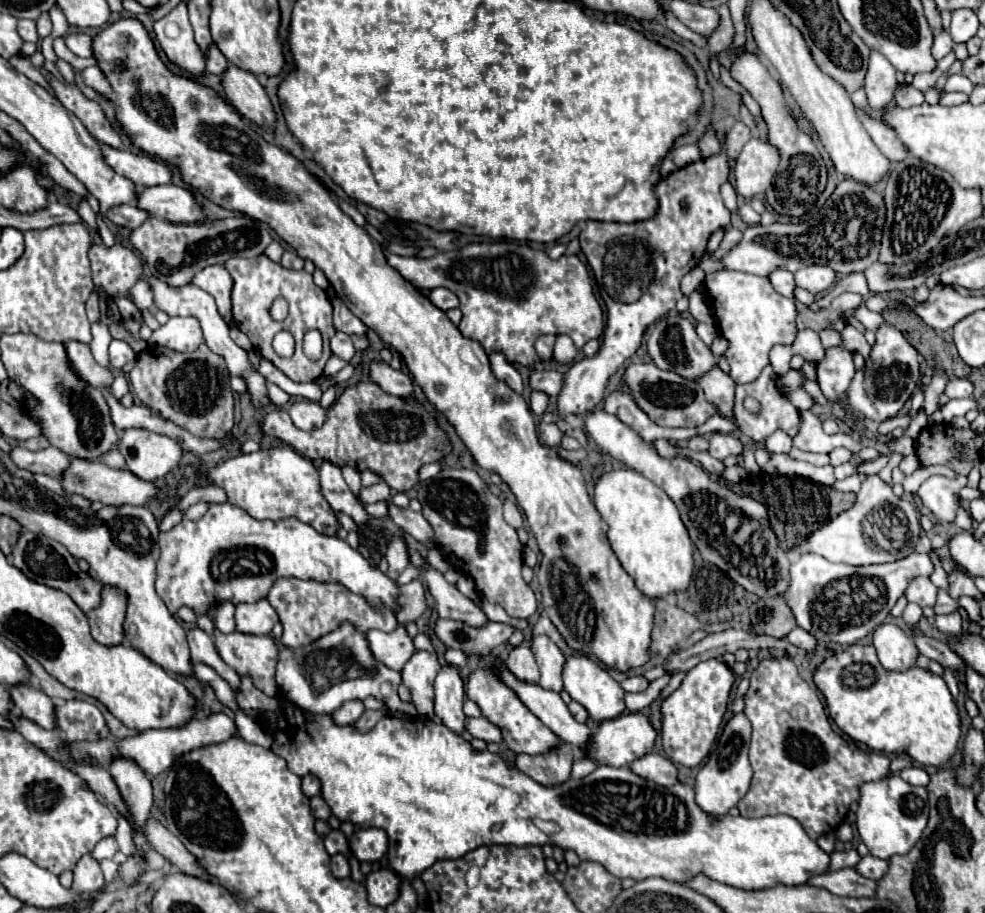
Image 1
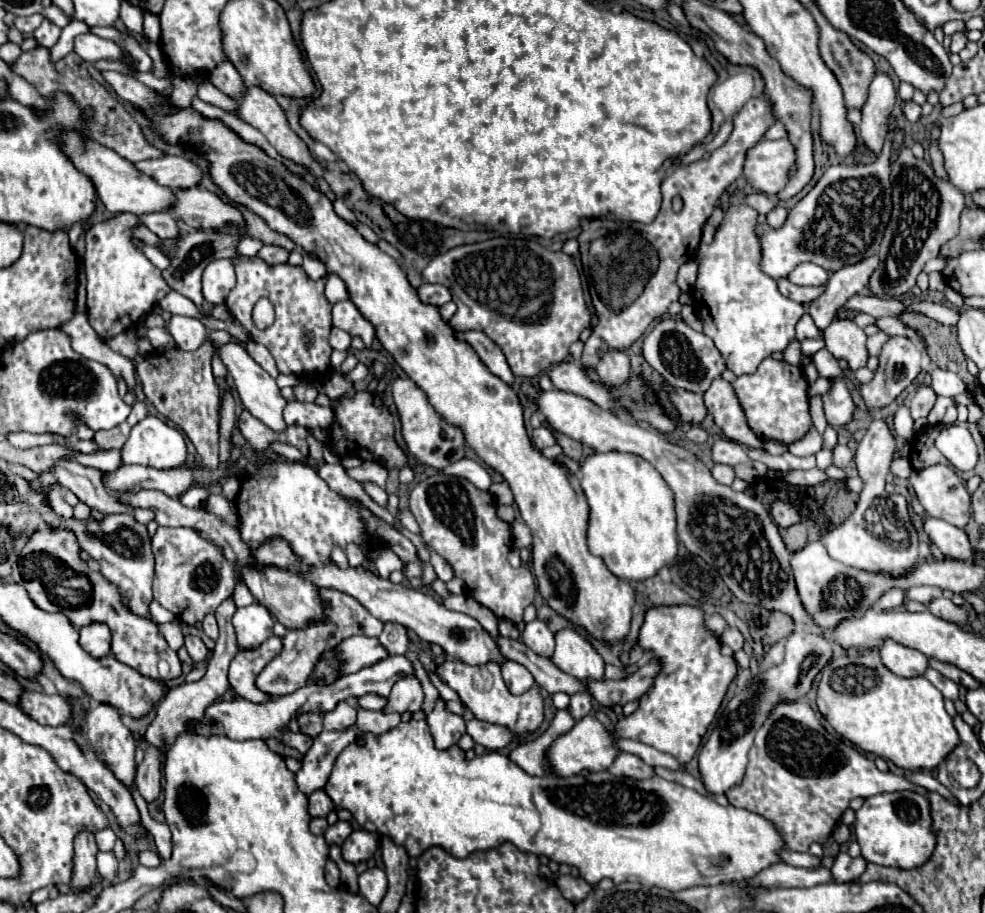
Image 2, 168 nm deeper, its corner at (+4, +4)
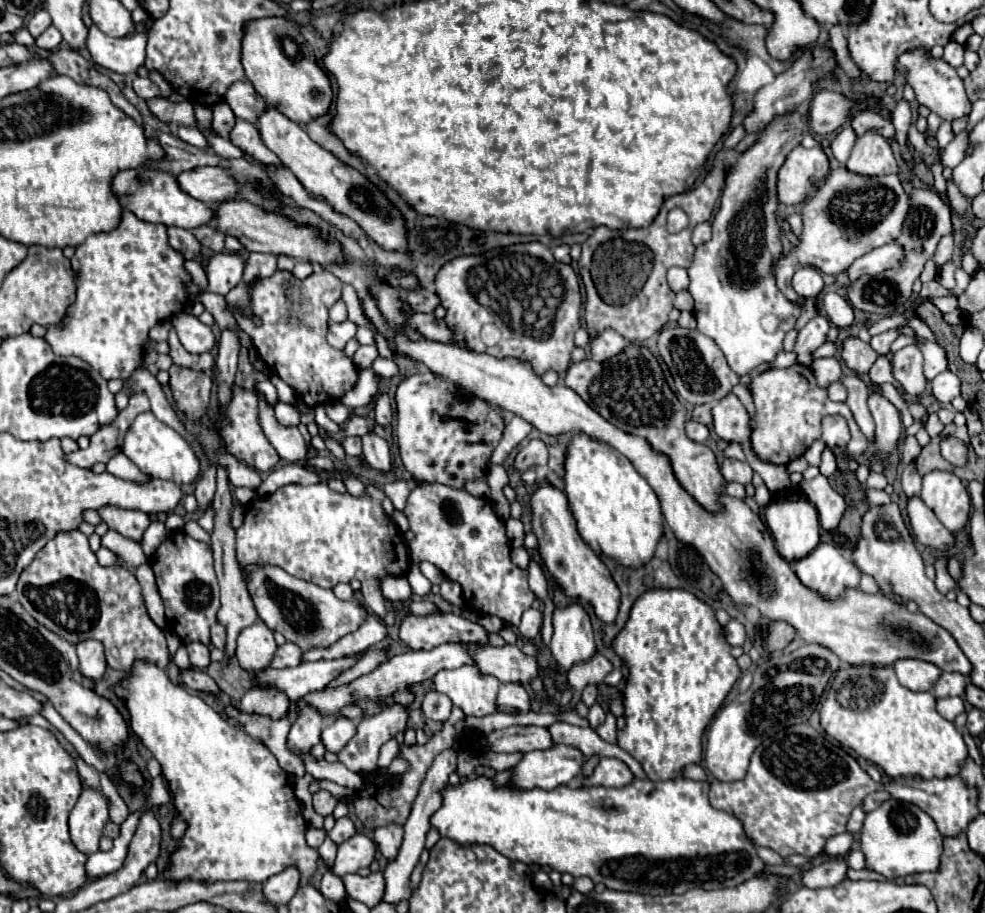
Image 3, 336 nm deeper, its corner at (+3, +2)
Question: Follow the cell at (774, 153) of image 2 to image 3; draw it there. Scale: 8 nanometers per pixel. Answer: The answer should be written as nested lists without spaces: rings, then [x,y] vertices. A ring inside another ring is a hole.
[[[795,147],[789,153],[789,159],[779,171],[777,191],[779,201],[785,205],[799,205],[811,193],[815,183],[825,181],[829,175],[829,159],[821,147],[805,149]]]

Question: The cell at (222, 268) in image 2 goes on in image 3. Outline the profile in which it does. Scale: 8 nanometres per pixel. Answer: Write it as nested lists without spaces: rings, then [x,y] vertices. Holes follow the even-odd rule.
[[[217,253],[207,265],[207,291],[227,295],[229,287],[235,287],[241,281],[245,269],[245,255],[241,253]]]

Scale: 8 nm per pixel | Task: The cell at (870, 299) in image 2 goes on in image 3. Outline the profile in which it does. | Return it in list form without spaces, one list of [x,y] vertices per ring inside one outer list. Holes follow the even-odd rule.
[[[827,293],[823,297],[823,309],[833,325],[845,329],[853,323],[853,307],[849,307],[849,301],[837,293]]]

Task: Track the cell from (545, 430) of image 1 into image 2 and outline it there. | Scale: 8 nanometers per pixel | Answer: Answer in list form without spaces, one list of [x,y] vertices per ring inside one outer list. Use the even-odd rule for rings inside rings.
[[[544,425],[538,427],[538,429],[534,429],[534,431],[532,431],[532,443],[534,443],[536,449],[546,449],[546,447],[554,445],[556,439],[554,439],[552,429],[548,429],[548,427],[544,427]]]

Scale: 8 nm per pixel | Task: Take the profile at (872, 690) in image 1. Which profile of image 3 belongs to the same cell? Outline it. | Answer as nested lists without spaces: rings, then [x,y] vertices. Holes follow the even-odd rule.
[[[847,665],[839,669],[821,705],[821,727],[841,745],[873,761],[891,779],[955,777],[967,759],[963,735],[951,721],[937,713],[935,697],[903,687],[893,667]]]

